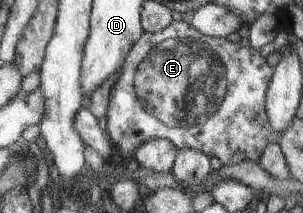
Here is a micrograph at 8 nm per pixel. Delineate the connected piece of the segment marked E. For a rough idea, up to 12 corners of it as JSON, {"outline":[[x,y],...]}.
{"outline":[[172,21],[110,87],[118,159],[151,138],[257,162],[271,67]]}

